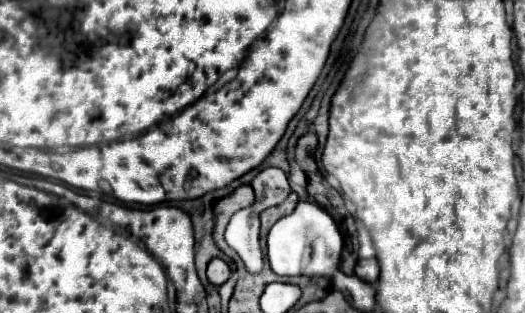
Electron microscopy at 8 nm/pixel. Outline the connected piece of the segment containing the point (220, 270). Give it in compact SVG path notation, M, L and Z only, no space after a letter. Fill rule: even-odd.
M211 259L209 267L207 267L207 279L213 283L213 285L223 285L231 275L231 269L229 265L223 261L223 259Z

